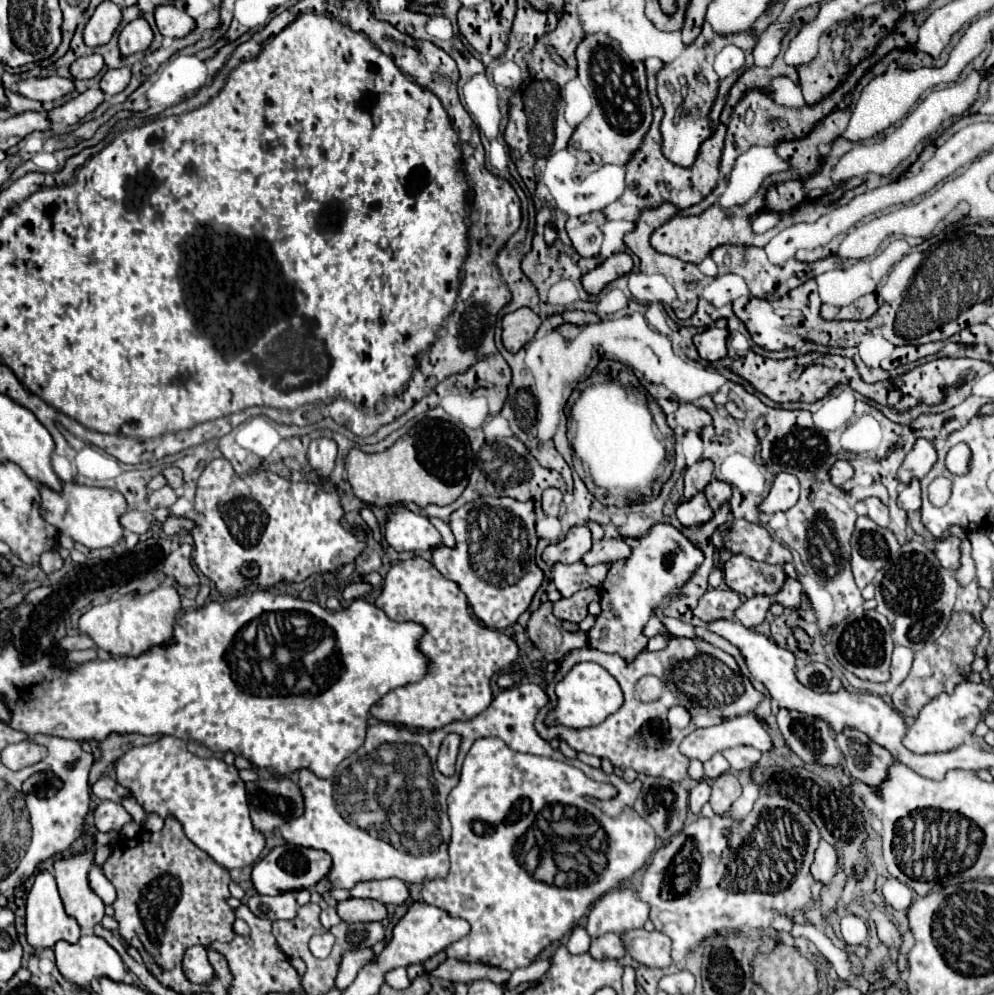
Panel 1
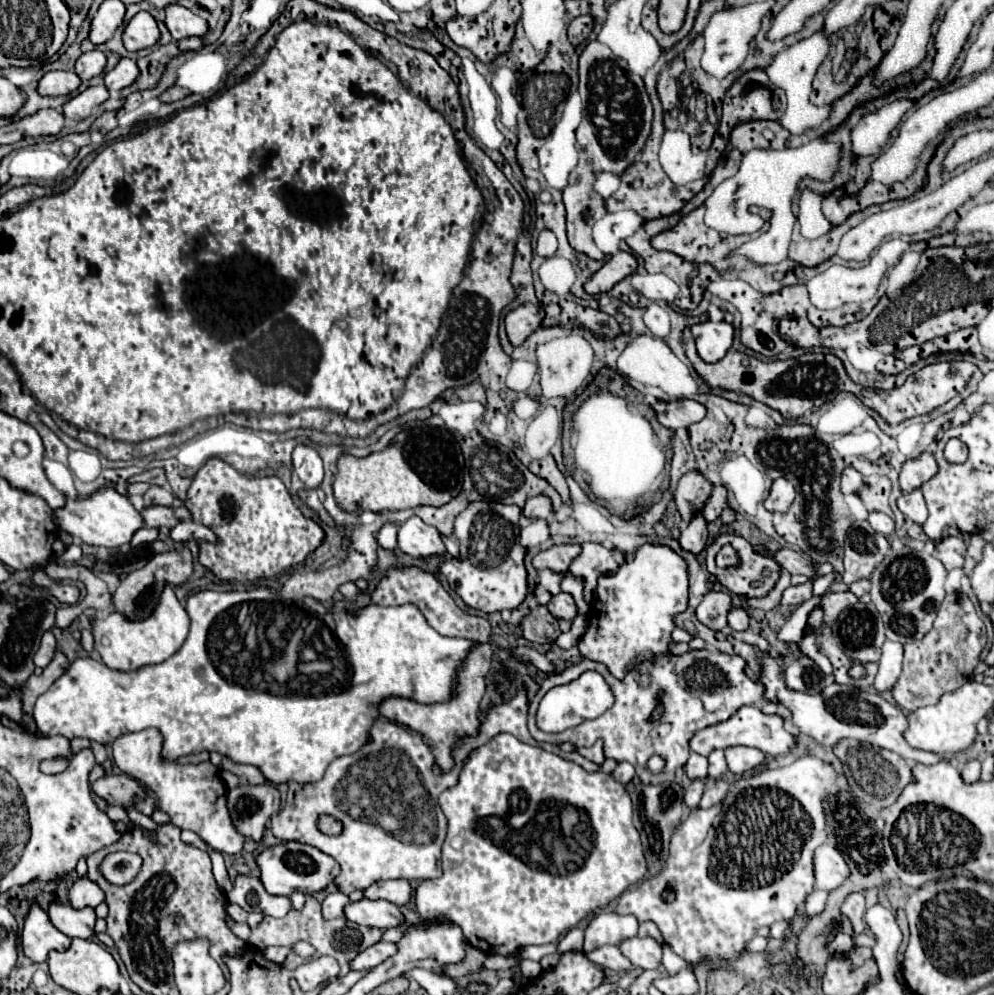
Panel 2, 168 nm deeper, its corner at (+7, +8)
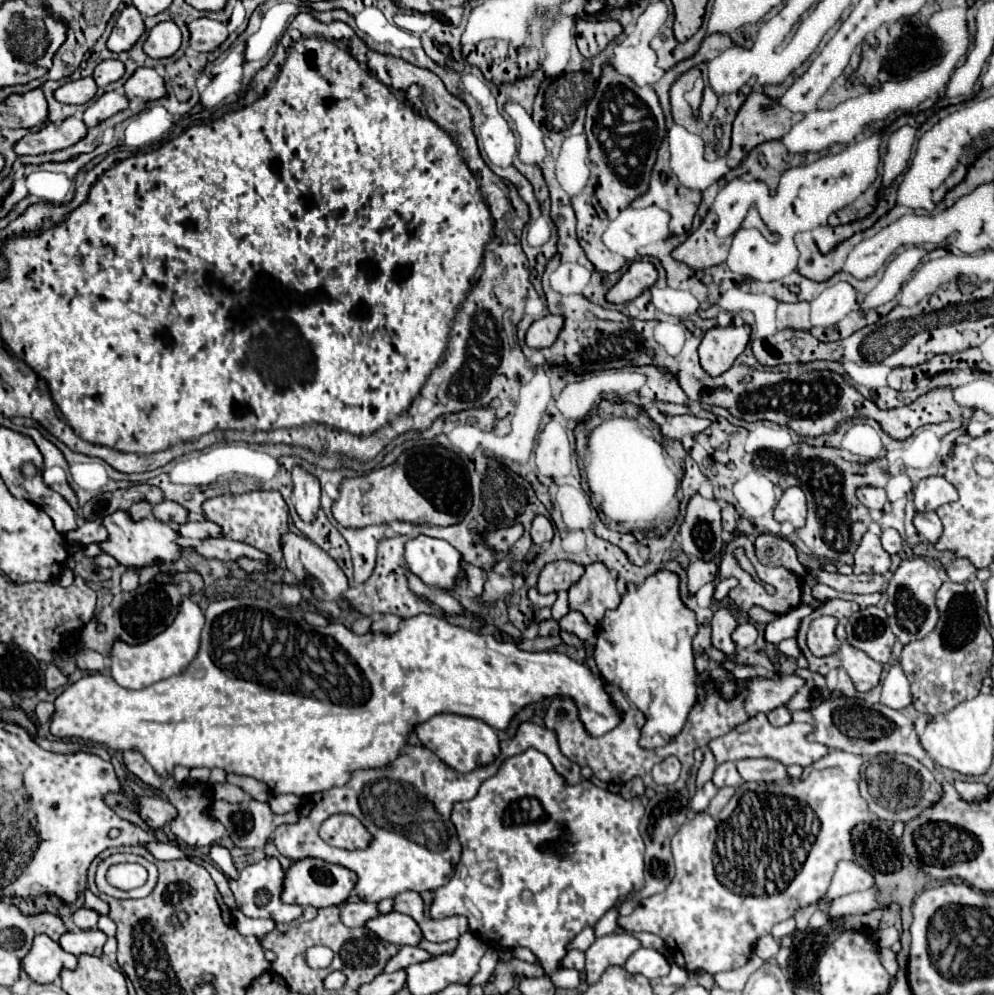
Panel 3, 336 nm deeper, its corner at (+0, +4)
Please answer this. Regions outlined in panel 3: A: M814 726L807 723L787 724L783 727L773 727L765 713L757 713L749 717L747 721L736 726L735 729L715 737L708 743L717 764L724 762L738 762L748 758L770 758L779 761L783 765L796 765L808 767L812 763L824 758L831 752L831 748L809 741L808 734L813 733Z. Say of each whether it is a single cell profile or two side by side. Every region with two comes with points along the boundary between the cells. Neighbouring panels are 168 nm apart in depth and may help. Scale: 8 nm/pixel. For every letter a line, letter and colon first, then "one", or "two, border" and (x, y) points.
A: one

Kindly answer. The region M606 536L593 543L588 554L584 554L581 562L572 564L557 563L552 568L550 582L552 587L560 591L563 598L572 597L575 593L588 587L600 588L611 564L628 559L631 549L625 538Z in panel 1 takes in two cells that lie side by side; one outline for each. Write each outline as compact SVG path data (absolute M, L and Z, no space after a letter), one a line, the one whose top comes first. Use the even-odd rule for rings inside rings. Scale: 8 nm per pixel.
M606 536L598 542L593 543L588 554L584 554L581 563L584 563L589 568L600 563L614 564L623 559L628 559L631 549L627 545L625 538L613 537L615 539L609 539L609 536Z
M581 562L572 564L557 563L552 568L549 581L554 581L552 587L558 589L563 598L572 597L578 591L588 587L600 588L610 567L611 564L605 563L589 568Z

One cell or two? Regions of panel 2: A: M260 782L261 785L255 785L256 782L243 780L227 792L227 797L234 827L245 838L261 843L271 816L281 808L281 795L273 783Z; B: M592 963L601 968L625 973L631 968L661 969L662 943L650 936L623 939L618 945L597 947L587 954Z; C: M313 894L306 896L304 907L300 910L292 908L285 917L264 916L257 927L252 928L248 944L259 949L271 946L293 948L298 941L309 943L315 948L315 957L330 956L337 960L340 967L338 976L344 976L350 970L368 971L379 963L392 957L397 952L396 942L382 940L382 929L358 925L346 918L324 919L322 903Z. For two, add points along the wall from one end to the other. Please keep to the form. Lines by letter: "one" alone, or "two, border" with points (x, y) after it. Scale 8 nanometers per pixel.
A: one
B: two, border (618, 945), (621, 953), (632, 966)
C: two, border (381, 940), (363, 949), (348, 964), (350, 969)

